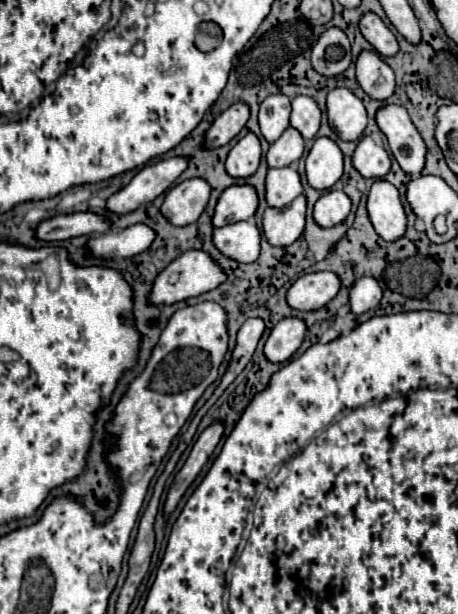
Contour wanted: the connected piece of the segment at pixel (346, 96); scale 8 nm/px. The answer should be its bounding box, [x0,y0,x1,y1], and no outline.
[326,88,366,140]

